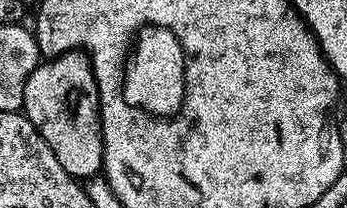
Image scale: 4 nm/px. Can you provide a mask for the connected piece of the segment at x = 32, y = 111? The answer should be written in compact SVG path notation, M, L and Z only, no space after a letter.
M63 50L60 56L52 55L52 60L44 59L29 76L25 84L25 98L22 113L33 122L33 126L49 142L49 150L57 154L57 162L76 180L83 182L98 177L103 171L103 121L99 118L99 87L95 81L95 71L91 58L82 50Z

